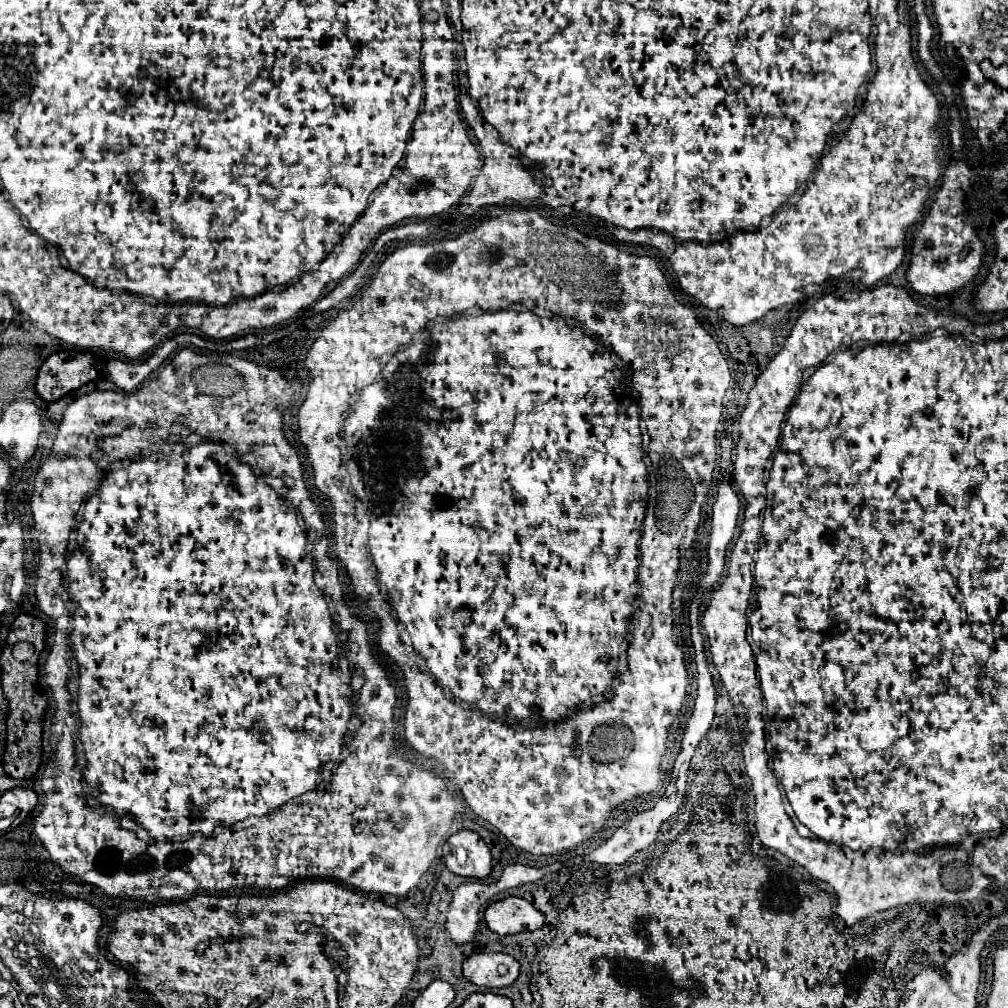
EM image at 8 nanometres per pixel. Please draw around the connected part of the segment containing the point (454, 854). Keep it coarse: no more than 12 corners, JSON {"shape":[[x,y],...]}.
{"shape":[[474,831],[444,843],[444,863],[462,877],[492,873],[490,849]]}

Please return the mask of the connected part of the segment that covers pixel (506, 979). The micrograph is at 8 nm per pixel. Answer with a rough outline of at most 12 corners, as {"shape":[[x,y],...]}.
{"shape":[[476,953],[464,977],[478,987],[508,987],[518,961],[508,953]]}

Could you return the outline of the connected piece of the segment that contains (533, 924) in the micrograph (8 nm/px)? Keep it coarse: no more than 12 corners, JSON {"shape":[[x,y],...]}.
{"shape":[[506,897],[484,911],[496,935],[534,931],[544,915],[522,897]]}

